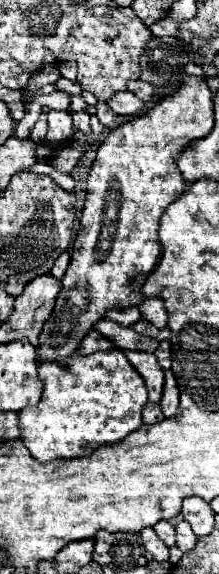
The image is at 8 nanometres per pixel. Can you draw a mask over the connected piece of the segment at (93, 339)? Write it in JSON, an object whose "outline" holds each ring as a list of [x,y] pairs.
{"outline":[[[92,328],[92,332],[88,332],[88,336],[84,336],[84,340],[80,342],[80,348],[76,350],[76,354],[90,356],[98,350],[112,350],[112,348],[114,348],[114,344],[108,338],[104,338],[98,330]]]}

